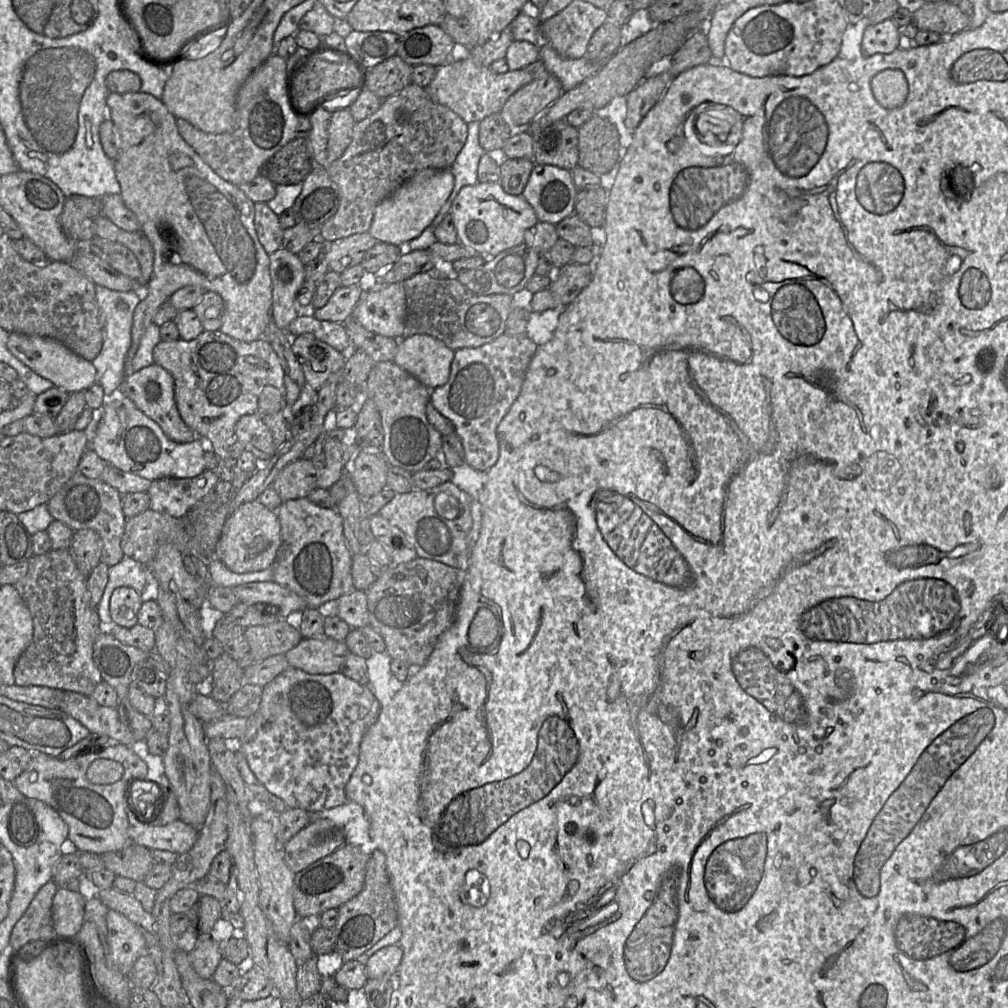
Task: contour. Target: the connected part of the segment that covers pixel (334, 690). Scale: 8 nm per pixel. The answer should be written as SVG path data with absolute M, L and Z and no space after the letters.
M289 667L263 686L259 709L248 717L247 729L241 736L242 744L240 752L244 755L256 779L270 793L279 797L285 803L287 809L300 808L309 813L328 810L348 802L345 787L357 766L361 741L369 727L377 720L381 706L381 703L366 685L361 685L339 672L331 674L310 674L298 668Z

